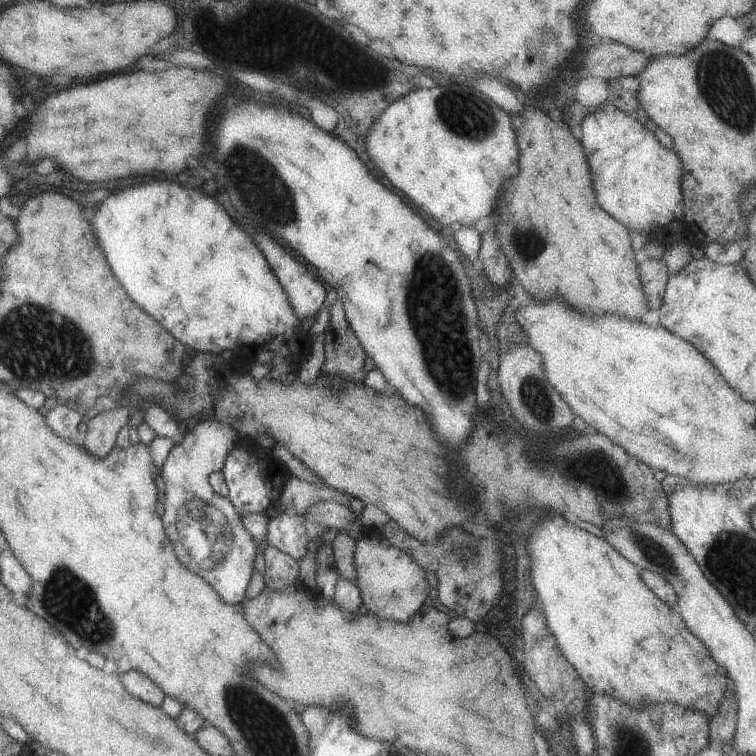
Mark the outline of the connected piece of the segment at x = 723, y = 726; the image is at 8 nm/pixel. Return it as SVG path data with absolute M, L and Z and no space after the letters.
M725 694L721 698L719 710L715 716L708 722L708 740L709 744L720 748L721 745L727 744L733 738L736 729L736 698L731 694Z

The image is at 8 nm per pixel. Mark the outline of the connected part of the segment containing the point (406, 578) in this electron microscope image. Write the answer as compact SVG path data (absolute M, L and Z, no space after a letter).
M373 534L373 539L359 536L354 543L355 583L361 594L363 609L382 619L395 622L409 620L425 603L429 594L430 586L427 584L425 570L409 554L401 552L377 534Z

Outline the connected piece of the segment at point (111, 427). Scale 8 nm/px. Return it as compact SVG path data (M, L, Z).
M121 404L113 410L91 413L80 447L95 458L105 458L113 446L116 446L117 432L122 426L127 425L129 412L133 408L130 404Z

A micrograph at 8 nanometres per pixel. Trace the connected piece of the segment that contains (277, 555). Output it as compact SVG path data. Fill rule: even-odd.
M264 543L263 558L265 569L262 577L265 587L277 592L299 584L298 560L267 543Z

